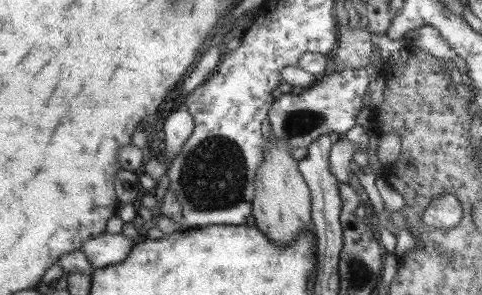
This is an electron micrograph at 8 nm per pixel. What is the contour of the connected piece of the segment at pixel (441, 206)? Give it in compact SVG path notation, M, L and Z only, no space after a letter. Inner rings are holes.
M446 194L433 199L423 213L424 227L453 229L462 218L462 205L453 195Z

